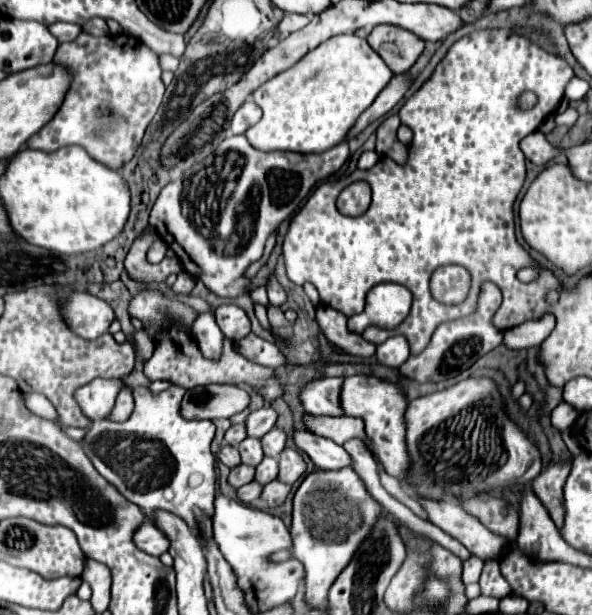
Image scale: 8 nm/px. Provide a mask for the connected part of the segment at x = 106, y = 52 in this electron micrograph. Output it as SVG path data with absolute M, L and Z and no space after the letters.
M80 32L78 38L72 42L64 42L58 46L54 54L54 64L64 66L72 74L70 82L70 92L66 92L56 116L40 130L36 132L26 146L32 150L42 150L42 152L54 152L62 146L82 146L96 162L110 166L112 170L120 170L126 162L132 160L136 154L142 136L152 122L154 114L160 108L162 96L164 96L164 82L160 78L160 62L158 56L142 44L136 36L130 34L116 34L116 36L92 36L86 32Z

